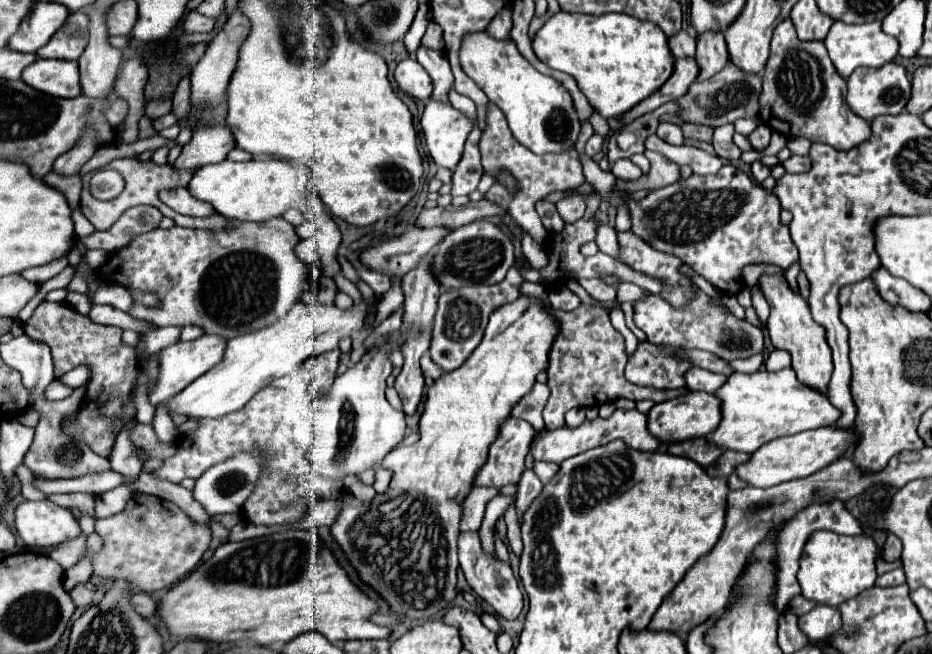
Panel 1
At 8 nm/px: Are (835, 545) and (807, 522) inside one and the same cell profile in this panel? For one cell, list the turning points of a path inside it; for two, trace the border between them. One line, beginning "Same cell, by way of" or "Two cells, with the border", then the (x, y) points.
Two cells, with the border (800, 594), (800, 584), (796, 581), (796, 575), (800, 568), (803, 548), (807, 540), (815, 532), (828, 530), (840, 535), (864, 535)

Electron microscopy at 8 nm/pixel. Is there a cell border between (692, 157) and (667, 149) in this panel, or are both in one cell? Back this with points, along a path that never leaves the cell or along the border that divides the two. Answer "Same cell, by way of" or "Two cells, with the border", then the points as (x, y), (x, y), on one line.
Same cell, by way of (680, 155)

